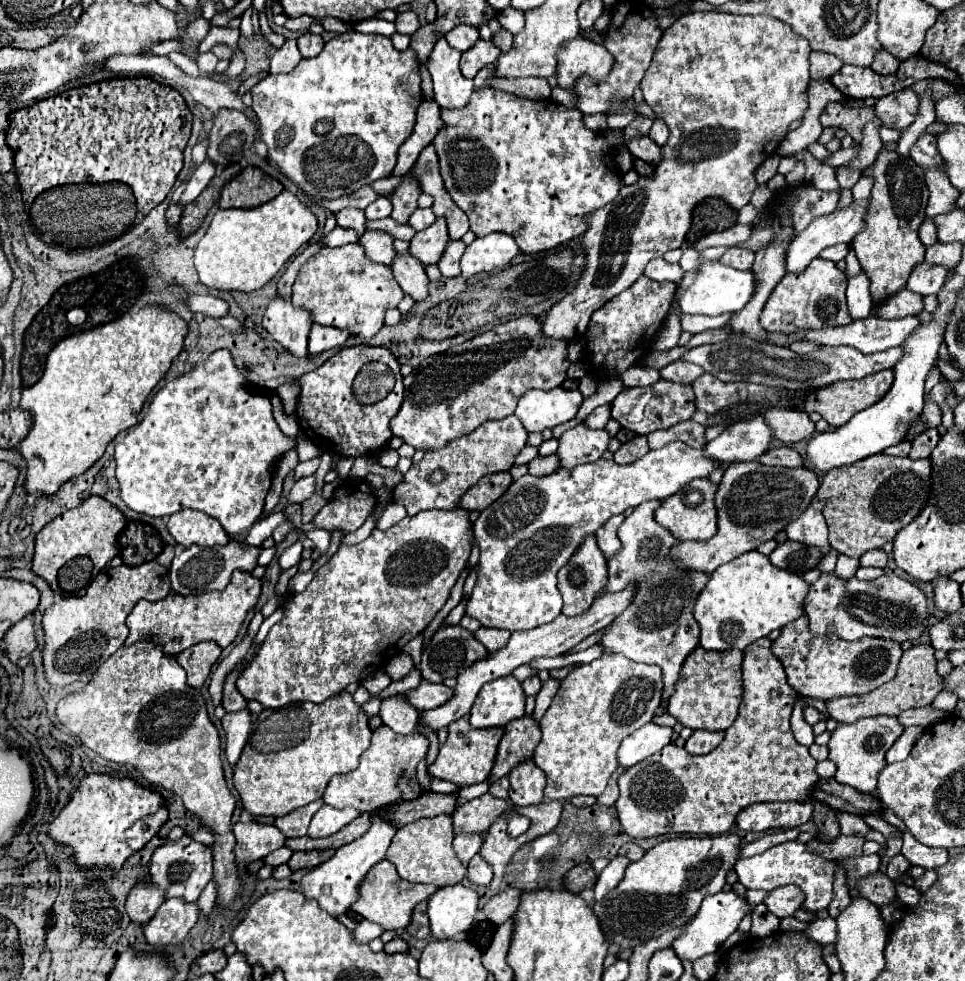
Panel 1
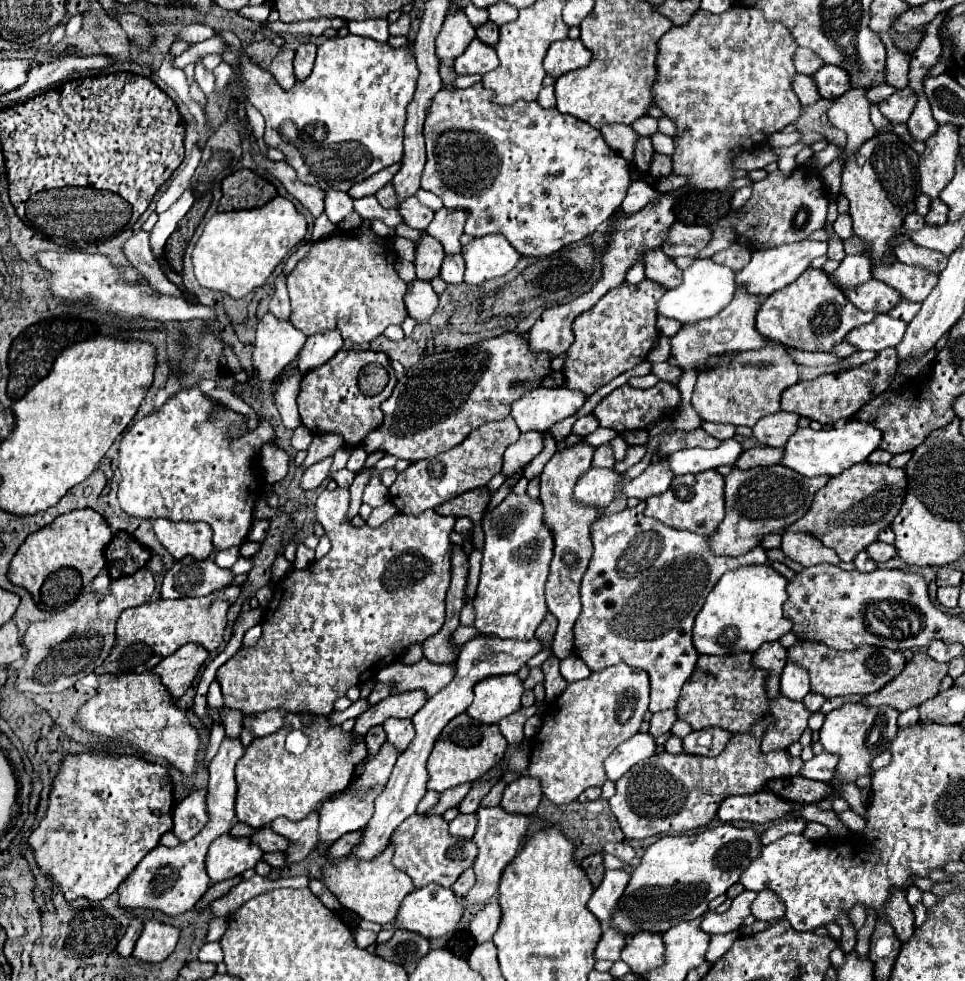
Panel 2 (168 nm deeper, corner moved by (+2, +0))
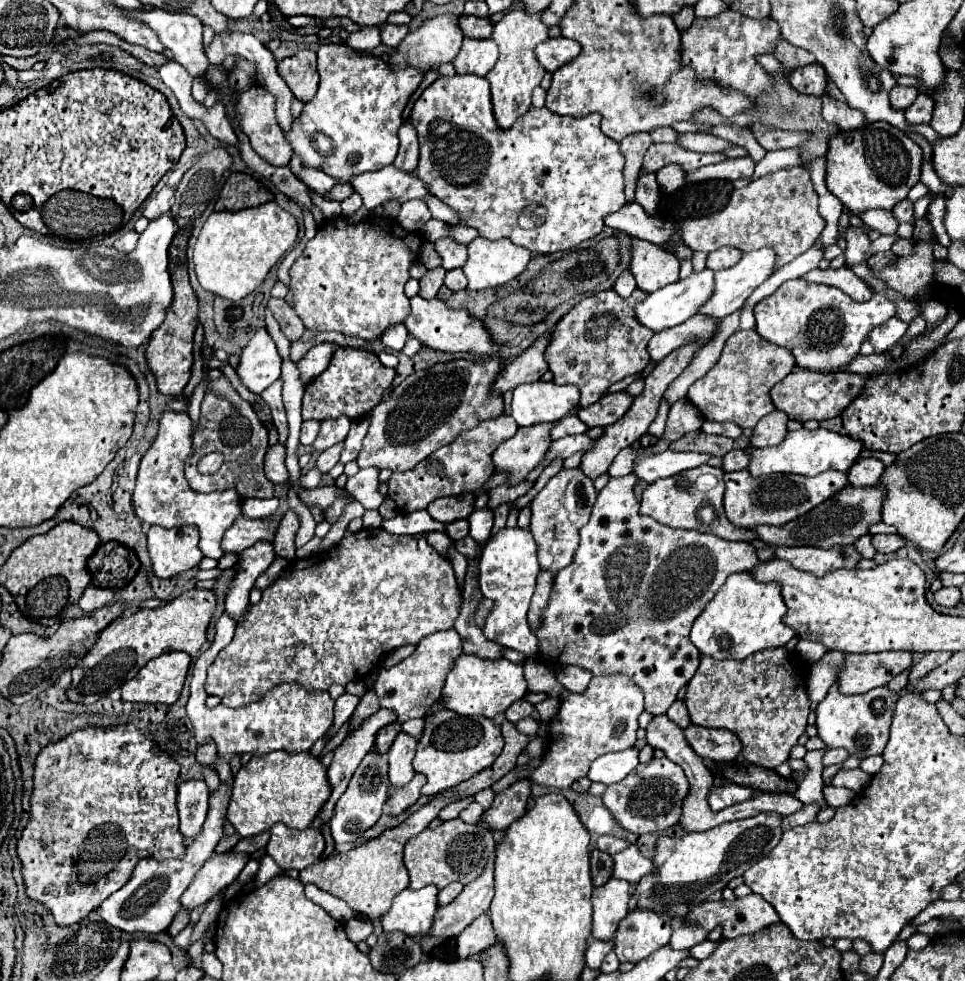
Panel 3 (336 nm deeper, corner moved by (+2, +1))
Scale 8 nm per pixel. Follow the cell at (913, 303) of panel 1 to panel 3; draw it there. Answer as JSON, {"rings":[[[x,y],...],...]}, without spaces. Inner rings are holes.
{"rings":[[[848,267],[812,269],[802,279],[810,283],[824,283],[830,287],[838,287],[840,291],[850,295],[854,301],[868,301],[872,297],[872,289],[860,277],[856,277]]]}

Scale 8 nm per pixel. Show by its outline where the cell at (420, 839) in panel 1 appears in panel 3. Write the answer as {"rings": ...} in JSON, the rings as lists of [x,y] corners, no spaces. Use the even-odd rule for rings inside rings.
{"rings":[[[462,819],[444,821],[436,829],[426,829],[412,837],[404,847],[404,865],[410,873],[410,889],[420,889],[426,885],[436,885],[438,889],[460,881],[468,885],[482,875],[486,861],[496,849],[494,833],[484,825],[470,825]]]}

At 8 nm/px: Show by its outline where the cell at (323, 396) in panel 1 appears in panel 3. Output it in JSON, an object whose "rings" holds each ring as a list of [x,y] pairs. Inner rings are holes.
{"rings":[[[336,347],[328,369],[316,381],[312,381],[304,391],[302,419],[324,421],[328,417],[340,417],[340,415],[348,415],[350,419],[360,419],[370,409],[374,409],[374,405],[380,403],[384,391],[392,385],[392,379],[394,379],[394,369],[384,367],[374,353],[352,347]]]}

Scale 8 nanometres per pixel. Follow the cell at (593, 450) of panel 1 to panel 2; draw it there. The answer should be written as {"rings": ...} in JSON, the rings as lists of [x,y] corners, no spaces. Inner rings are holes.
{"rings":[[[580,440],[578,444],[564,448],[562,452],[556,452],[540,474],[540,498],[544,504],[544,516],[546,516],[546,524],[552,526],[554,530],[554,558],[550,564],[550,578],[546,582],[546,604],[548,604],[548,610],[558,618],[558,630],[554,634],[552,652],[560,660],[570,656],[574,650],[572,628],[574,628],[574,620],[582,612],[578,584],[582,582],[582,576],[590,564],[590,556],[592,556],[590,528],[594,520],[598,520],[596,508],[588,508],[572,502],[572,488],[576,480],[590,468],[594,450],[596,450],[594,446]]]}

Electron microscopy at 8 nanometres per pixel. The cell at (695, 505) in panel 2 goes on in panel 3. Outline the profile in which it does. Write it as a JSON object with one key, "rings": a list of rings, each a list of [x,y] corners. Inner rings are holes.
{"rings":[[[700,465],[696,469],[688,469],[682,471],[678,475],[666,477],[666,479],[656,479],[652,485],[648,485],[642,493],[642,501],[640,501],[640,515],[648,515],[658,519],[660,523],[668,525],[668,527],[682,527],[682,529],[696,529],[696,531],[706,531],[706,533],[714,533],[722,539],[730,539],[730,541],[754,541],[758,539],[754,531],[742,531],[738,527],[734,527],[726,515],[724,515],[724,507],[722,507],[722,497],[724,497],[724,481],[722,481],[724,471],[710,467],[710,465]],[[704,473],[710,473],[718,479],[716,487],[708,489],[708,491],[700,491],[696,487],[696,479]],[[710,507],[714,511],[714,519],[710,523],[706,523],[702,519],[702,511]]]}

